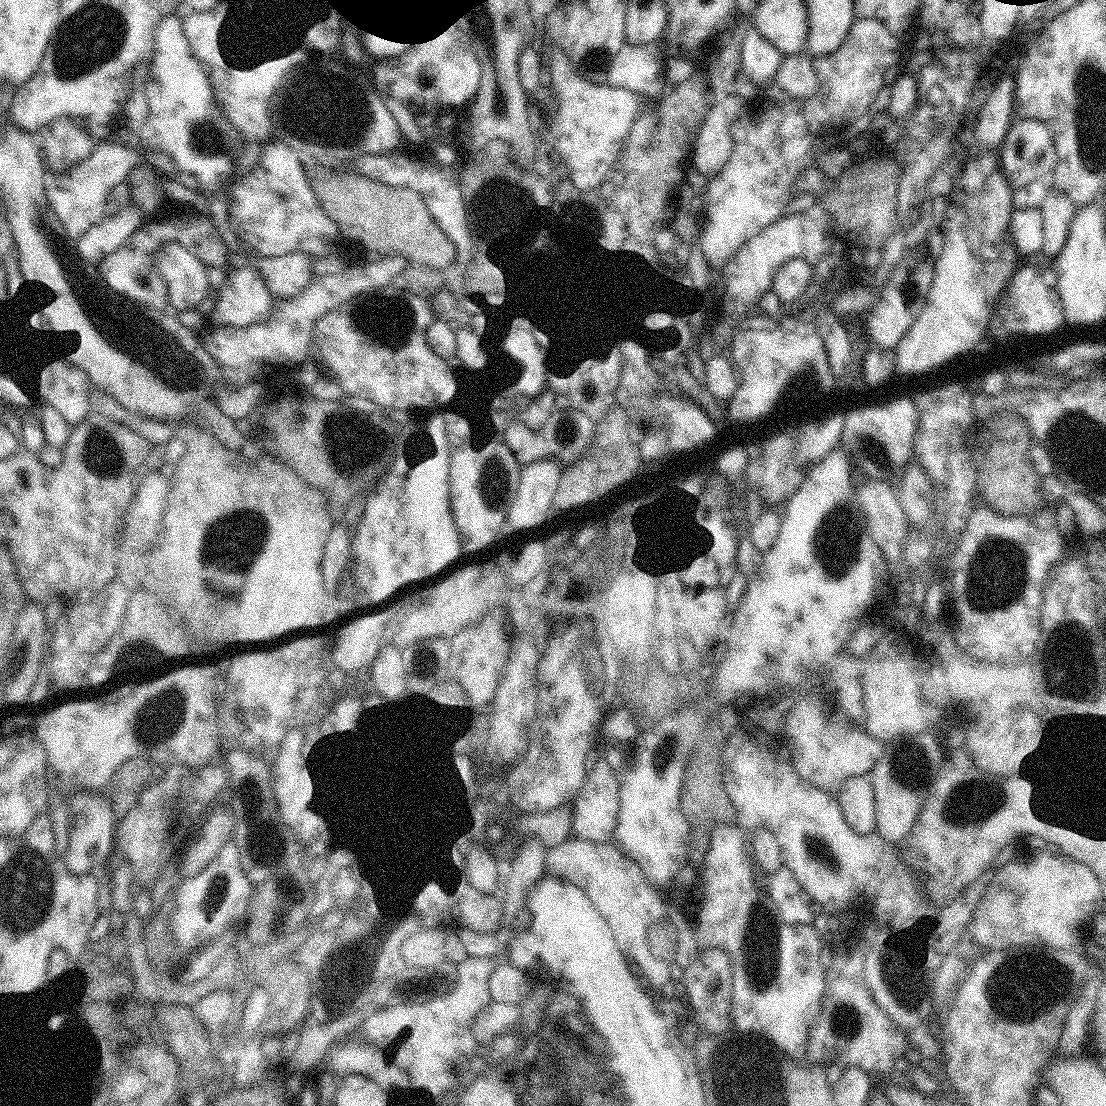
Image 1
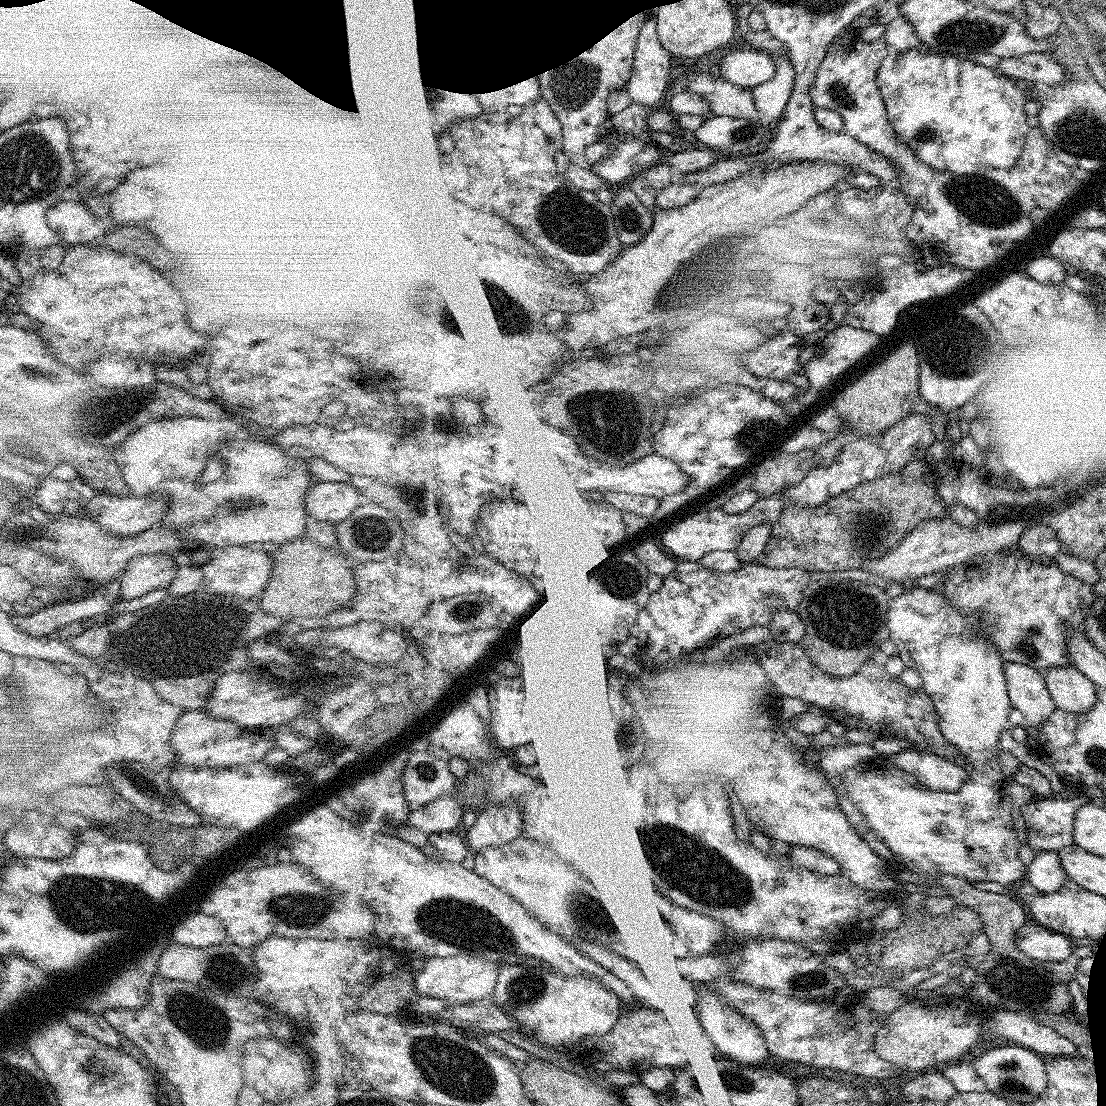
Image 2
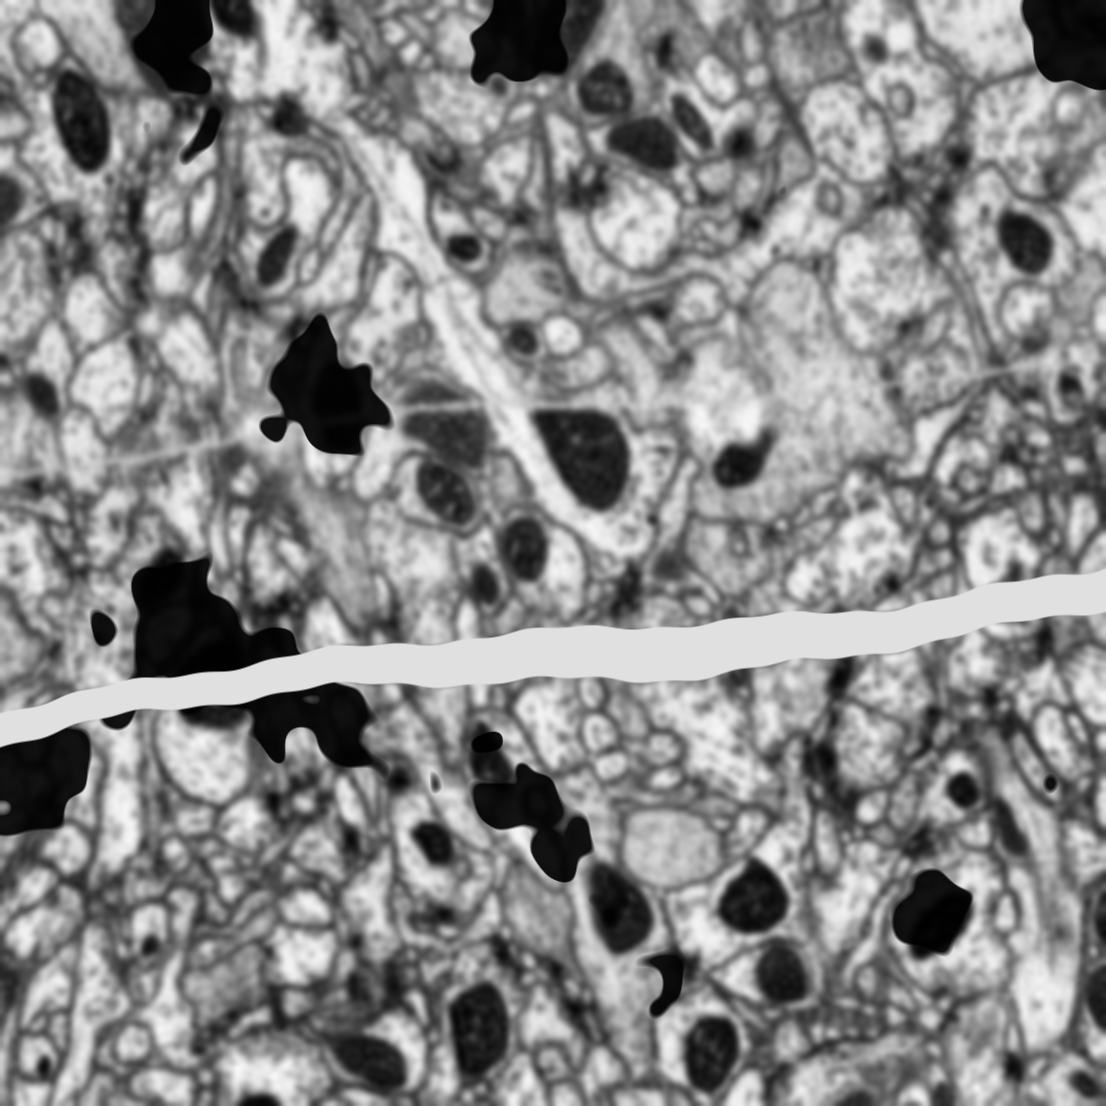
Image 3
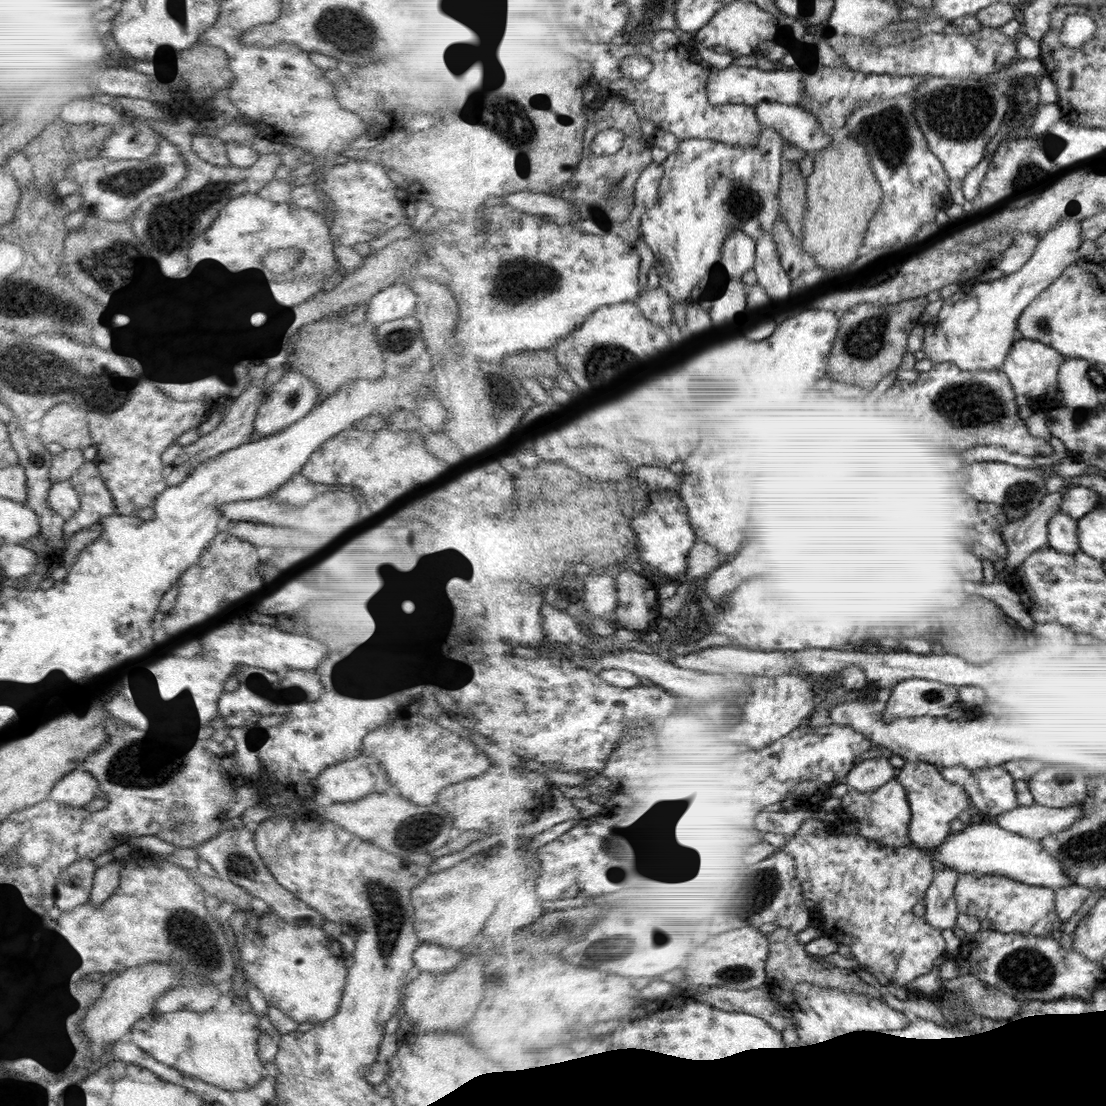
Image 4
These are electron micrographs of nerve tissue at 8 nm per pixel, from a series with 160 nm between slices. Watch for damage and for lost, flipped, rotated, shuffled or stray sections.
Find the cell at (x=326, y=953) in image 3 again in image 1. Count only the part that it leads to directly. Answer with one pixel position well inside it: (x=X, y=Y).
(x=749, y=270)

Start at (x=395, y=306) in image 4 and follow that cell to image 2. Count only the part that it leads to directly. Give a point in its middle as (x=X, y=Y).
(x=329, y=503)

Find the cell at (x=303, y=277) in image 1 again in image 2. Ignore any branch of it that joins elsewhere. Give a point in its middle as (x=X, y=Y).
(x=776, y=359)

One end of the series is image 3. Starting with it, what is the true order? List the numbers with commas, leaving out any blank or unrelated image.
3, 4, 1, 2

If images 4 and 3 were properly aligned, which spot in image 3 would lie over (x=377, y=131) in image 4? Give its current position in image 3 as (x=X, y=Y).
(x=751, y=310)

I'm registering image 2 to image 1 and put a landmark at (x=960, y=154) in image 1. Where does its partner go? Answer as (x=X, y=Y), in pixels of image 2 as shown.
(x=1003, y=1008)

